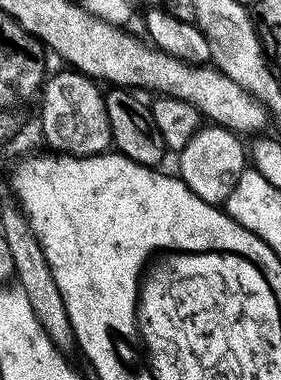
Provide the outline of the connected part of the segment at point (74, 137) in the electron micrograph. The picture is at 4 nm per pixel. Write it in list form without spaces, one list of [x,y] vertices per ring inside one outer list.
[[[53,72],[42,86],[40,129],[48,144],[45,146],[61,155],[74,157],[93,157],[109,152],[113,148],[112,128],[101,86],[84,73],[67,72]]]

